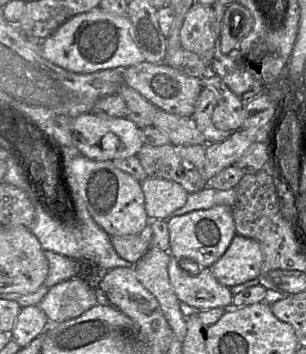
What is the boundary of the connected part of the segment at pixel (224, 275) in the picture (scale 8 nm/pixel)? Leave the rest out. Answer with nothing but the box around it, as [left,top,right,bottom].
[209,234,263,288]

